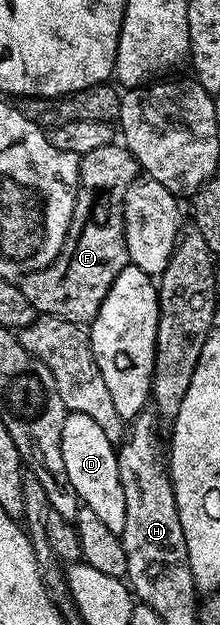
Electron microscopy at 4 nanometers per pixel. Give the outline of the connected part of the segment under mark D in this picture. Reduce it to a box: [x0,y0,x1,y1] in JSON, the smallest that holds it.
[61,412,127,534]

